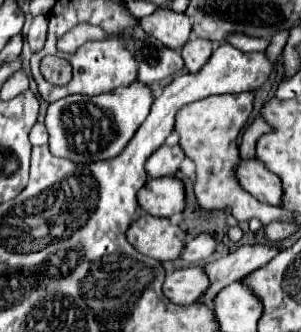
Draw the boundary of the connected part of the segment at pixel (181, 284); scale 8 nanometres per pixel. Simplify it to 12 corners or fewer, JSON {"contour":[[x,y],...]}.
{"contour":[[203,266],[171,272],[163,284],[175,304],[197,302],[209,288]]}

